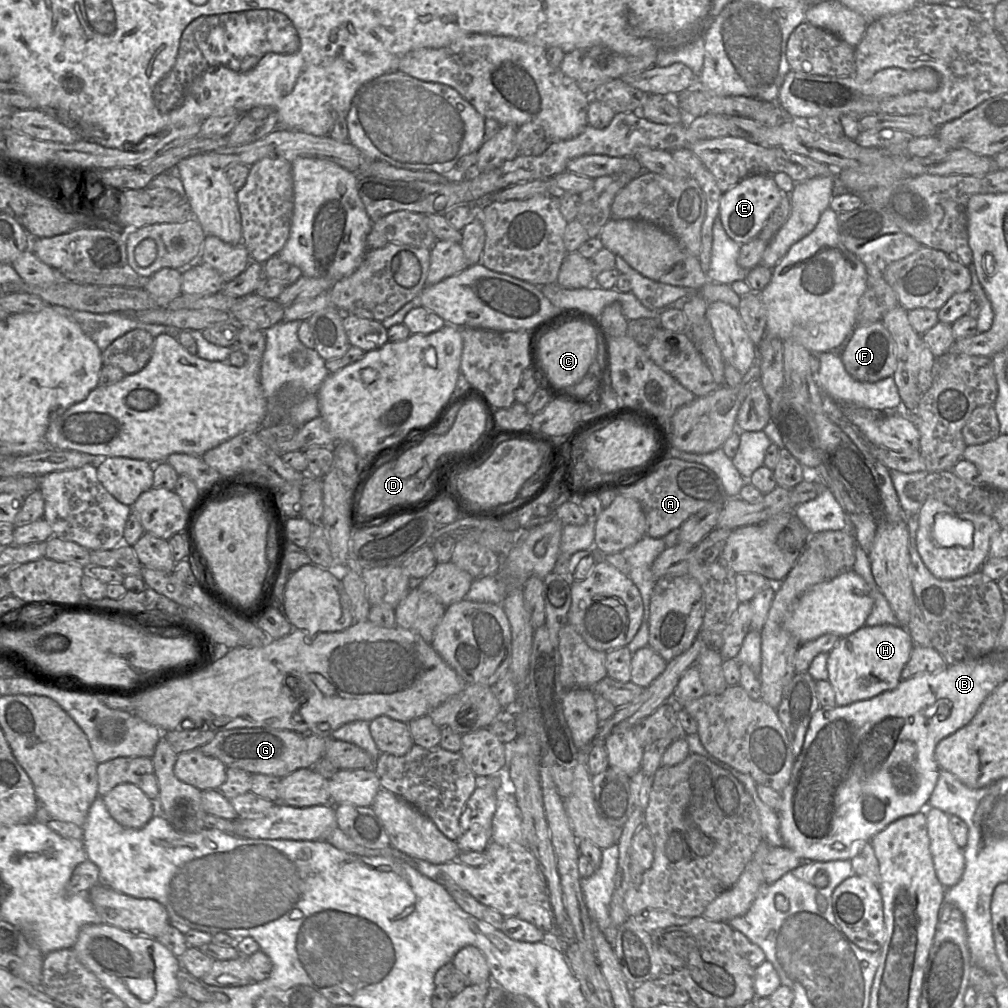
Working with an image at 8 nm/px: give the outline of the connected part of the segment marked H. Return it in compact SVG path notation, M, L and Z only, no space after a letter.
M888 624L864 625L841 637L827 658L827 680L835 692L836 705L849 705L894 689L901 681L902 670L914 645L906 628Z

